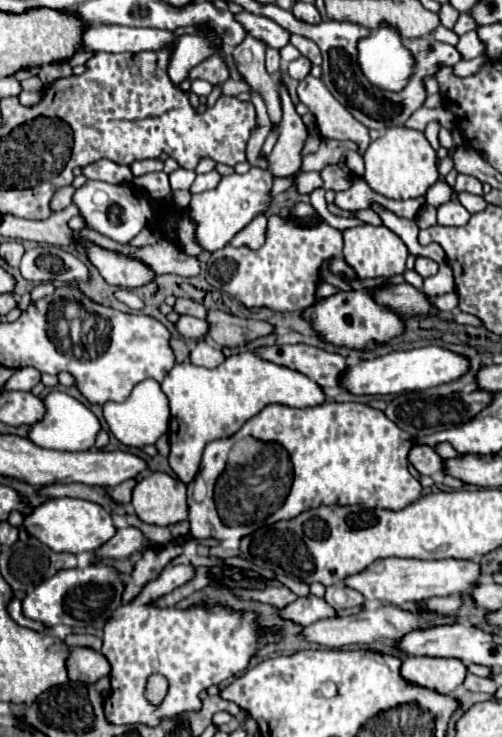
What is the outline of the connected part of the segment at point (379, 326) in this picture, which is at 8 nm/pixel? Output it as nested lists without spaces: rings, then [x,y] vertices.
[[[362,289],[350,292],[339,290],[338,293],[329,298],[318,298],[317,300],[318,303],[308,307],[306,313],[316,315],[314,329],[320,331],[322,339],[326,339],[330,343],[346,345],[352,349],[364,349],[368,341],[386,343],[404,331],[402,321],[394,313],[390,313],[386,307],[382,307],[374,301],[362,301]]]

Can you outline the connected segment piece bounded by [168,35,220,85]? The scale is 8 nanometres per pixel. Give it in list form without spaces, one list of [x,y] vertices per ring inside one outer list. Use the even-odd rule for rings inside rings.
[[[182,35],[178,41],[178,47],[174,49],[168,65],[168,77],[174,85],[180,85],[184,79],[188,79],[188,73],[192,67],[202,63],[204,59],[216,55],[220,51],[218,45],[210,45],[210,41],[196,37],[196,35]]]

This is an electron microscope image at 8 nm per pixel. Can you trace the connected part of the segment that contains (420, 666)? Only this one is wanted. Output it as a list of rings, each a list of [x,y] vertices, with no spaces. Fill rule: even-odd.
[[[406,657],[400,673],[410,683],[450,695],[458,685],[464,683],[466,665],[460,659]]]

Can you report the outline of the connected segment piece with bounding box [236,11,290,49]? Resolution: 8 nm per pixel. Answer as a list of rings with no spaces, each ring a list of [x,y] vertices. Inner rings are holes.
[[[242,11],[242,13],[236,15],[236,19],[244,25],[244,29],[250,35],[262,39],[268,47],[282,49],[282,47],[286,47],[290,43],[290,33],[286,29],[282,29],[278,23],[264,17],[264,15],[254,15],[254,13]]]

